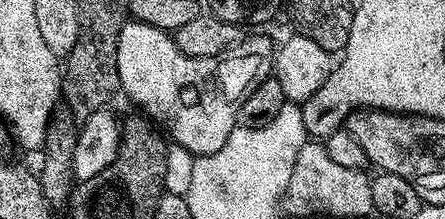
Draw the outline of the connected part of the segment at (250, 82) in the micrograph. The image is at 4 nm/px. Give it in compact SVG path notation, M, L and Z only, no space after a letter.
M128 21L123 24L117 37L119 85L122 94L127 94L146 118L161 124L166 138L174 146L176 143L177 146L184 147L191 157L217 153L217 149L225 145L229 133L233 133L239 123L239 104L248 91L272 74L276 50L276 44L271 44L269 36L248 34L236 47L231 47L221 56L192 59L191 56L181 53L181 49L177 49L174 38L168 32L153 25Z

